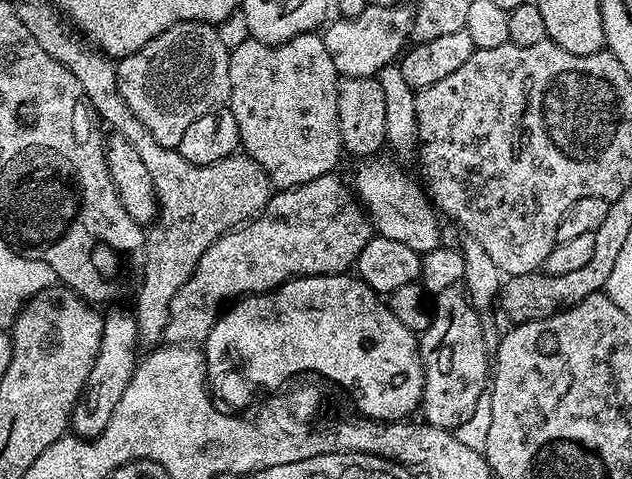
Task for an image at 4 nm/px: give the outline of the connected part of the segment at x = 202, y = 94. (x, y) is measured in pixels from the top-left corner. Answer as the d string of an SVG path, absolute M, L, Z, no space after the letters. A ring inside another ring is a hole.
M183 21L158 35L153 41L148 41L138 51L119 58L116 61L118 75L118 91L134 111L134 115L162 143L162 147L175 149L182 143L182 135L197 119L202 119L210 111L221 108L230 95L230 50L219 38L215 24L206 21Z

